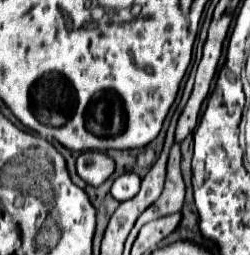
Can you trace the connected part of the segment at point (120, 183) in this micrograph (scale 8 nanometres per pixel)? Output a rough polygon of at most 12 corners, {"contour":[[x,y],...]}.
{"contour":[[124,173],[112,183],[116,201],[128,201],[140,189],[136,173]]}

